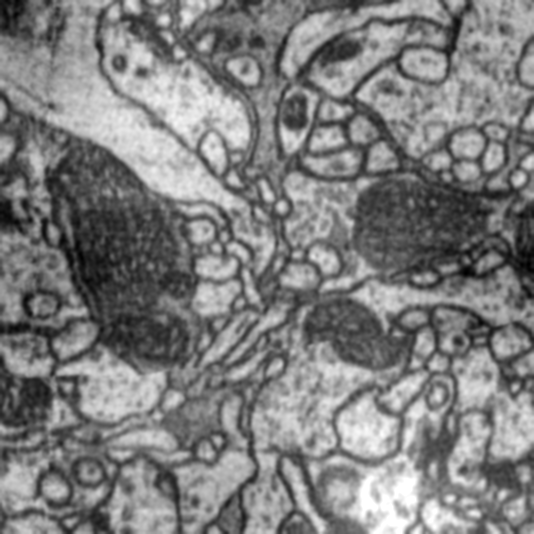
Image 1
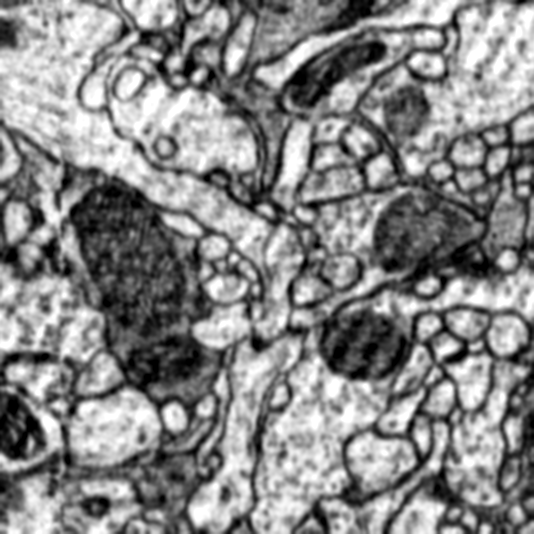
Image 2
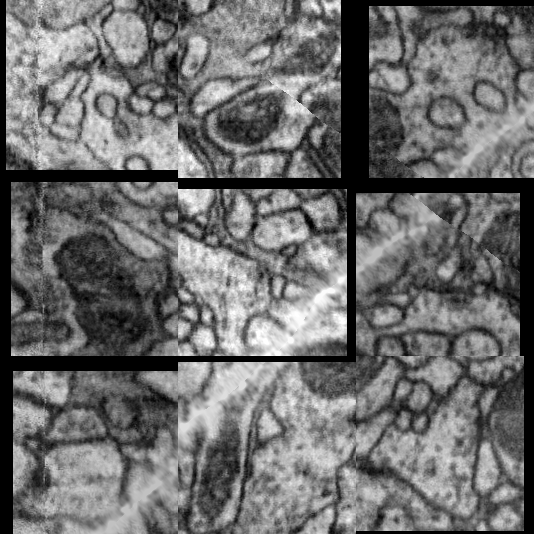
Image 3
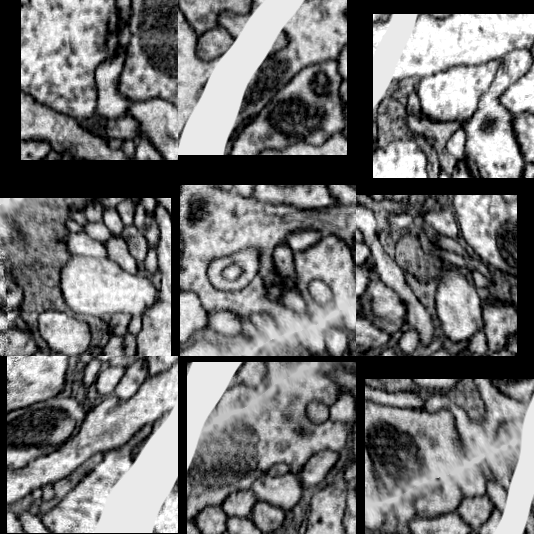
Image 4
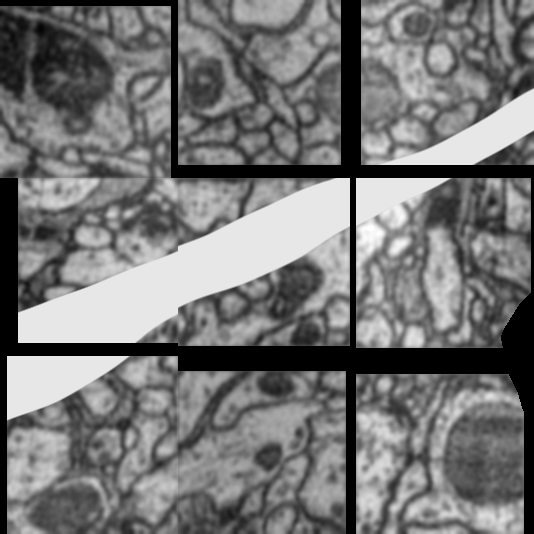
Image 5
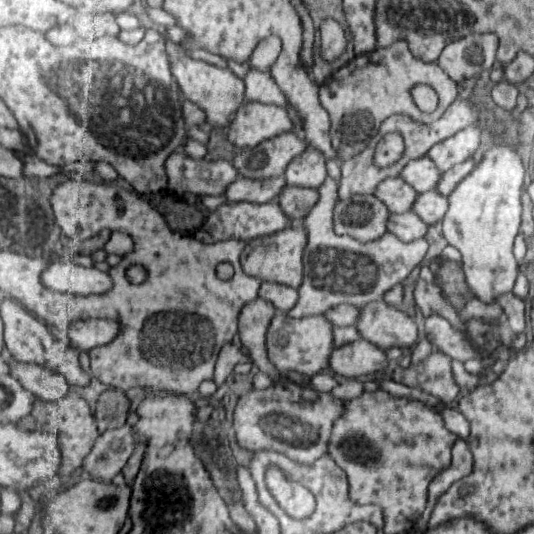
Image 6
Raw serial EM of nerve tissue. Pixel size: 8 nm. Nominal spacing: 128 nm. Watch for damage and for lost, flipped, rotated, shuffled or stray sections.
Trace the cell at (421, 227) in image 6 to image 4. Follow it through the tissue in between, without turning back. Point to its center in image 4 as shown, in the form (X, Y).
(244, 532)

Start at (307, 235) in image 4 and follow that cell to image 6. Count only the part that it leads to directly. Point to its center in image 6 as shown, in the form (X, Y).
(193, 115)

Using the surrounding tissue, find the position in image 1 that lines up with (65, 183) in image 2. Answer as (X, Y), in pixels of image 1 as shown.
(49, 149)

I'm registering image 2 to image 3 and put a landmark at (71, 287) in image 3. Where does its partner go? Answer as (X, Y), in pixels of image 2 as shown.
(89, 255)

